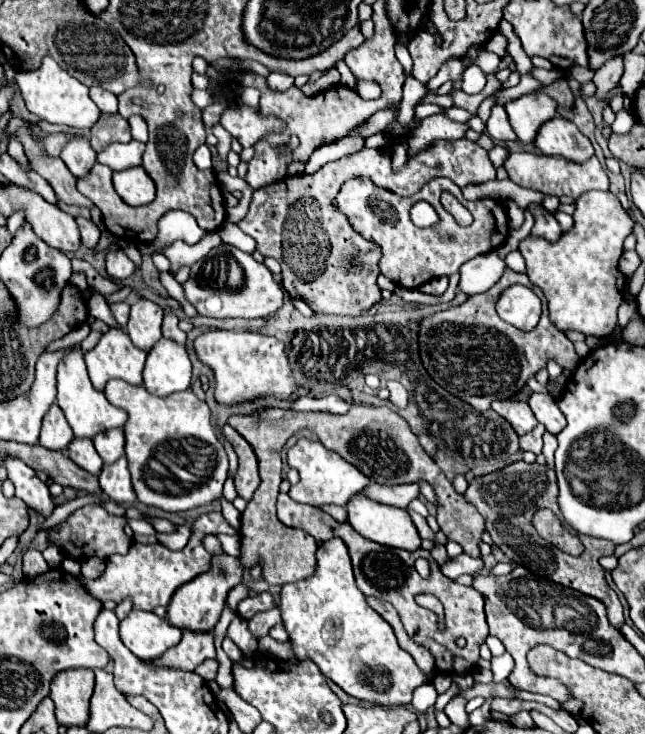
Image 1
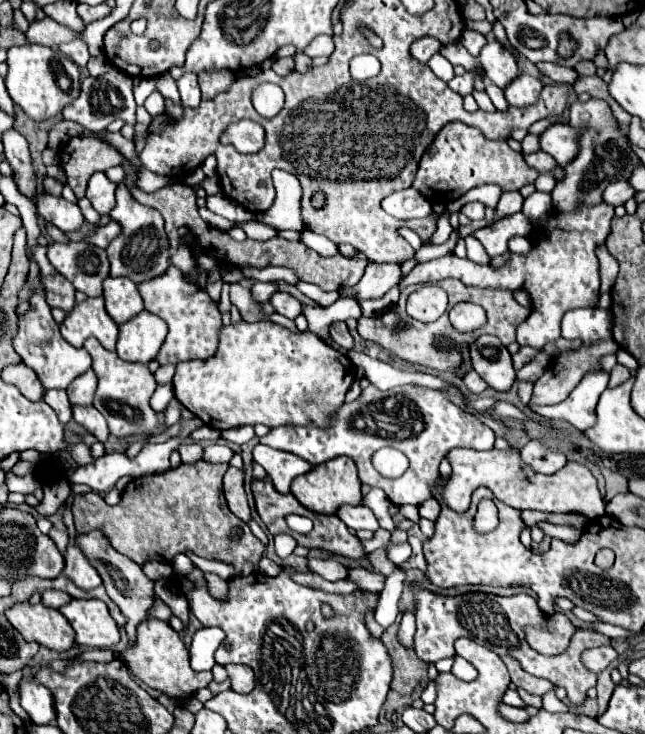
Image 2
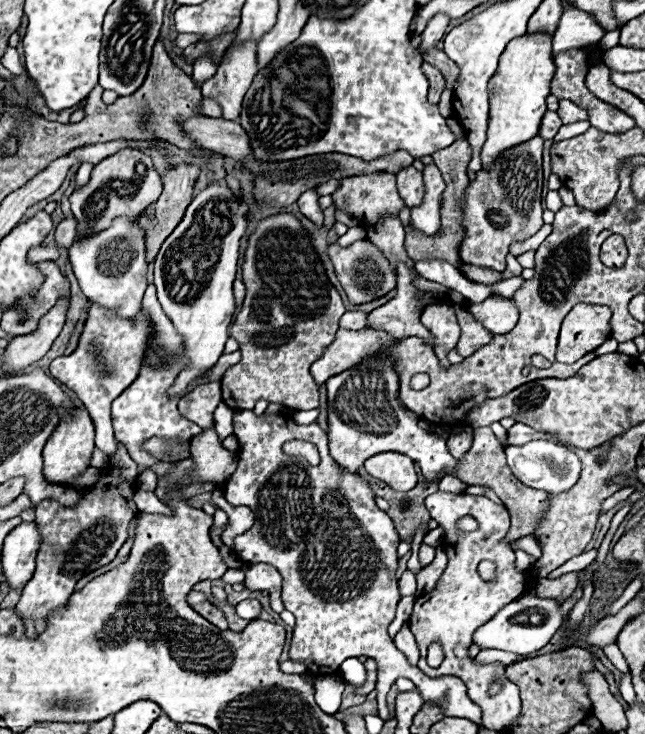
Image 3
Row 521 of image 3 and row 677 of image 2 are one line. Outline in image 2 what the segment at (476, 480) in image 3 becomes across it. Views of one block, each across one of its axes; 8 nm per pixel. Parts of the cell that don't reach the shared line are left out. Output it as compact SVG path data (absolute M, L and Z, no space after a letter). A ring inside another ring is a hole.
M502 656L502 660L504 660L504 664L506 664L506 668L508 668L510 676L512 676L512 682L514 682L518 688L524 688L526 692L538 694L538 696L542 696L542 694L546 694L548 690L554 688L548 680L536 678L536 676L524 672L522 666L518 664L518 660L514 660L514 658L510 658L510 656Z

